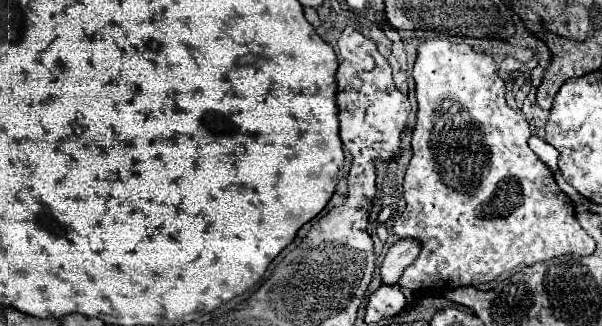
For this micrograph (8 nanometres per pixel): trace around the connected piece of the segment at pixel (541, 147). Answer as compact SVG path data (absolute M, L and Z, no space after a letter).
M531 135L529 137L529 147L535 151L535 155L537 157L541 157L541 161L551 169L551 171L557 171L559 167L557 167L557 151L547 143L547 141L543 141L541 137L537 137L537 135Z

